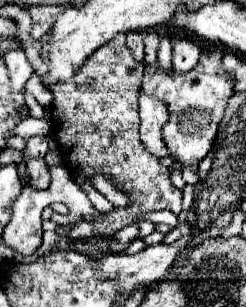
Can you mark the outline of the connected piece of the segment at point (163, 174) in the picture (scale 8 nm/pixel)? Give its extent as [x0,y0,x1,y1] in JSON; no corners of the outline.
[50,34,182,238]

